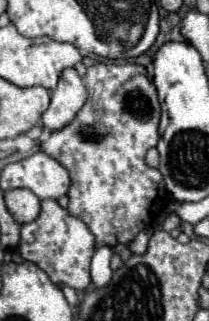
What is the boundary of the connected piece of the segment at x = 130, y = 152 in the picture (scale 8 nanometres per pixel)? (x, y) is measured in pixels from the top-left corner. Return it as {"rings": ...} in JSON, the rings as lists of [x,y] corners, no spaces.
{"rings":[[[98,63],[88,69],[84,75],[84,85],[88,89],[88,99],[84,107],[76,113],[72,123],[66,127],[52,131],[40,143],[40,149],[56,159],[70,173],[70,189],[68,189],[68,213],[82,219],[90,233],[94,235],[96,247],[128,245],[136,239],[136,235],[152,225],[152,221],[160,215],[160,211],[168,205],[168,191],[164,187],[162,173],[150,165],[146,165],[144,157],[150,147],[154,147],[160,139],[158,121],[160,121],[160,103],[156,95],[156,87],[142,65],[124,63],[124,65],[106,65]]]}

